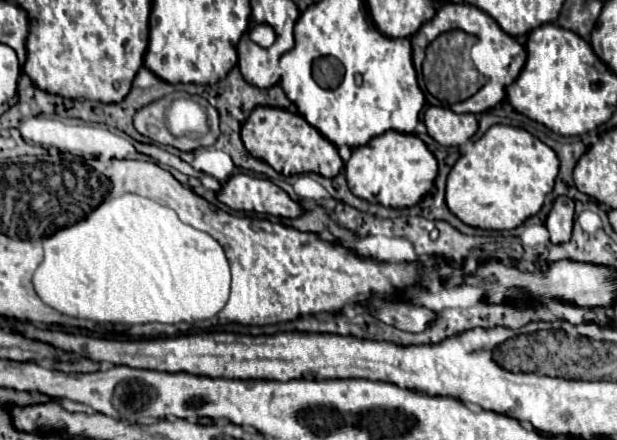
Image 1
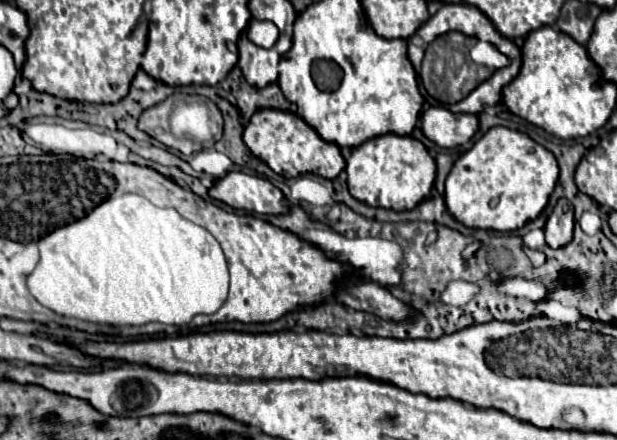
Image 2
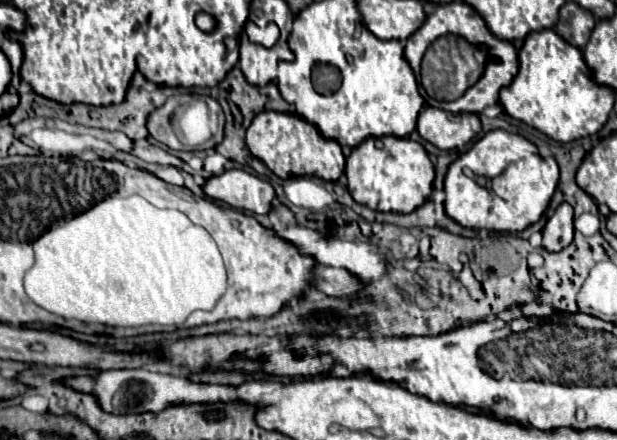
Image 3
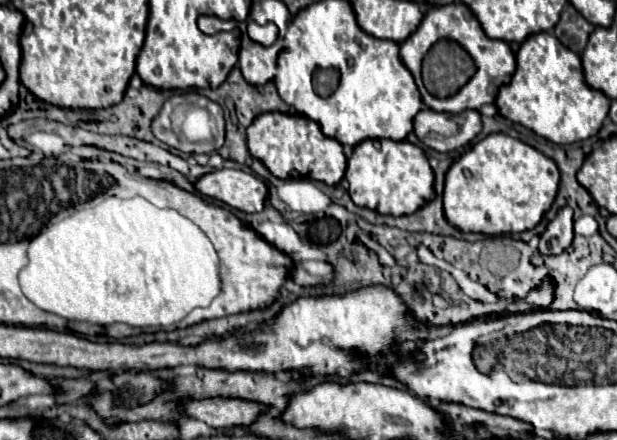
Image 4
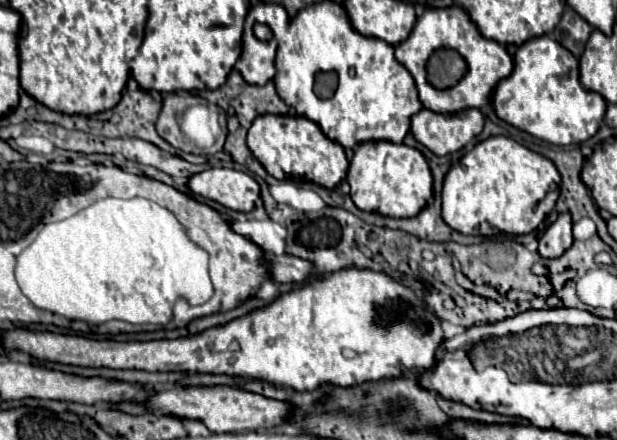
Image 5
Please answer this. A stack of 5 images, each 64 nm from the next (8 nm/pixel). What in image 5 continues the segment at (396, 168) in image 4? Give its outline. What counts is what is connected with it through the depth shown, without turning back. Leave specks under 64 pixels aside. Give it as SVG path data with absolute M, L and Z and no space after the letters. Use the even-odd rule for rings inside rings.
M388 140L362 142L354 150L346 176L352 202L366 212L378 212L392 218L416 216L432 200L432 172L418 148L394 144Z

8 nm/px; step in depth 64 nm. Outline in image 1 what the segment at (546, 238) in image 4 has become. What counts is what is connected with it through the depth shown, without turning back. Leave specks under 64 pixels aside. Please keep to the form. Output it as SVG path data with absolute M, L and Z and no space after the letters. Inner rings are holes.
M558 196L554 206L546 218L546 228L550 232L550 242L562 244L572 236L572 218L574 218L574 202L568 196Z

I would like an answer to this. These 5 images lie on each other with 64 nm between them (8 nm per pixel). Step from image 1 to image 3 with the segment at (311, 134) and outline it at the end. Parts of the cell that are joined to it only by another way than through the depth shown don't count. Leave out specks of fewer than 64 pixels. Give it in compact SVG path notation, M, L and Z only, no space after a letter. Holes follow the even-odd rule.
M266 110L254 116L250 128L246 130L246 146L252 152L252 156L262 160L280 178L318 176L322 180L334 182L344 172L346 164L338 142L326 140L316 126L308 124L304 118L296 114L286 114L286 112Z

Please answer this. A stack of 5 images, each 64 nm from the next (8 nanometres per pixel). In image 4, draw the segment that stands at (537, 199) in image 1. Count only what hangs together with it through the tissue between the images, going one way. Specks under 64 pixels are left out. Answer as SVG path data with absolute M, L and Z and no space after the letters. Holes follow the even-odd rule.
M502 132L476 142L446 172L444 214L462 232L516 234L534 228L552 206L558 192L560 172L536 148Z

